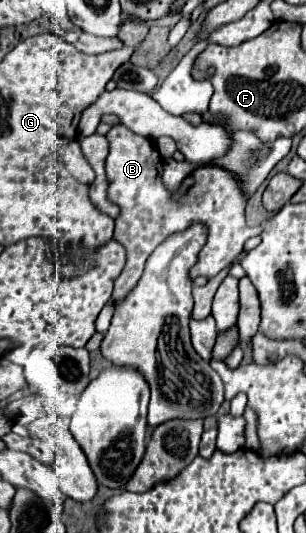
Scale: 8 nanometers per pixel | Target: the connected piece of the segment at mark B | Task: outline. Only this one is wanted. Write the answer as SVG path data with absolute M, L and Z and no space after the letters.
M116 125L112 131L108 131L106 139L110 143L110 153L106 157L108 201L120 207L114 237L120 239L120 243L126 249L126 265L122 275L114 283L112 299L122 301L122 297L126 297L126 293L130 293L136 287L138 279L142 277L148 255L168 235L176 231L184 231L190 223L202 221L210 229L206 245L198 255L198 263L190 271L192 279L198 275L206 279L216 277L242 253L242 245L248 237L261 234L262 226L249 227L244 221L244 207L248 203L248 197L236 173L226 171L220 165L198 167L196 171L192 171L192 175L188 175L182 181L178 191L168 193L160 181L162 175L160 153L156 145L150 143L150 139L132 133L124 125Z

